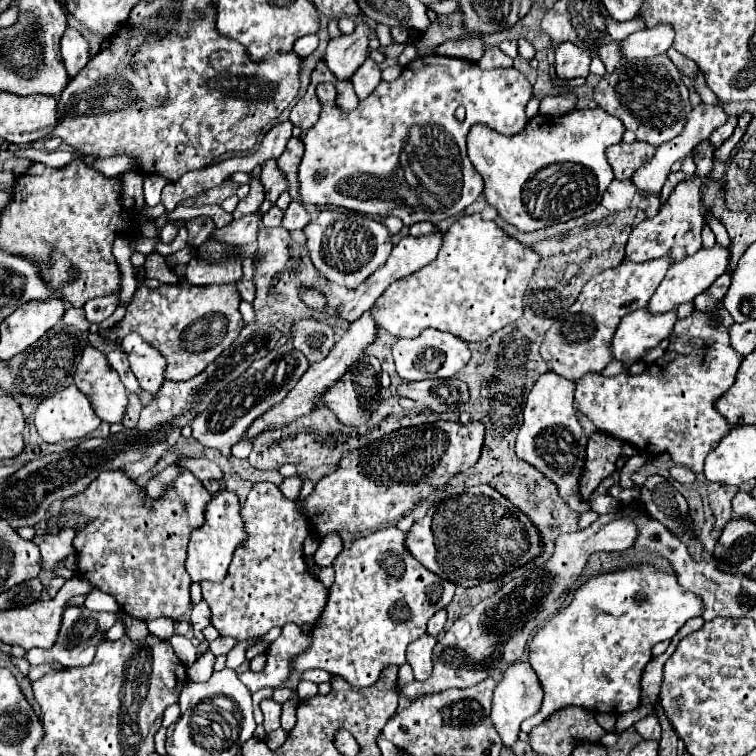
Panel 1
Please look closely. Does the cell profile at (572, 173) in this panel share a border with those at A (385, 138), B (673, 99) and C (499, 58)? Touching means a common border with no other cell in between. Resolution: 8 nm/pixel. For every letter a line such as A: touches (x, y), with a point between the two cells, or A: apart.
A: touches (467, 152)
B: touches (612, 116)
C: apart

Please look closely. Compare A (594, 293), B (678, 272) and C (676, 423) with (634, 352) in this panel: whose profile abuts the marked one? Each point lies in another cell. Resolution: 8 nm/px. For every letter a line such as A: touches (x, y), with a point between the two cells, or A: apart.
A: touches (618, 325)
B: touches (659, 312)
C: touches (672, 328)

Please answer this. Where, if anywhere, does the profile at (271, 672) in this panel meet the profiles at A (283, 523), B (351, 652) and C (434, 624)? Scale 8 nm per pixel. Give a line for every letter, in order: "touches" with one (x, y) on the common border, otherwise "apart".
A: touches (292, 622)
B: touches (302, 652)
C: apart

